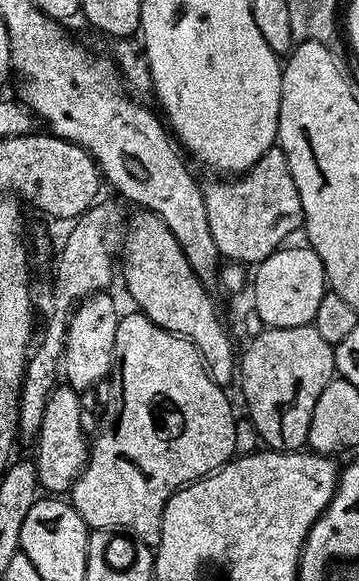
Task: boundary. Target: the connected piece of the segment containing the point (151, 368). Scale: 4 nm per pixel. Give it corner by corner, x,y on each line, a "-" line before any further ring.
139,311
125,312
121,316
118,323
118,335
114,335
114,358
115,364
118,366
118,380
122,387
122,411
116,418
114,424
107,431
100,434
91,442
88,450
88,464
85,465
75,483
72,484
70,490
70,504
76,508
78,515
82,515
82,519
87,523
89,530
93,529
115,529
128,533
133,533
132,537
137,541
146,543
149,547
155,547
160,544
160,532
162,531
162,515
164,508
173,493
177,489
194,481
199,481
202,477
207,477
209,473
216,472
222,466
228,464
232,460
235,451
234,435
237,414
232,414
232,405
228,402
225,386
214,383
214,379
210,379
208,369
204,366
204,361
200,357
200,352
194,347
194,343
190,343
185,337
180,337
176,333
166,331
162,327
158,327
148,318
147,315

